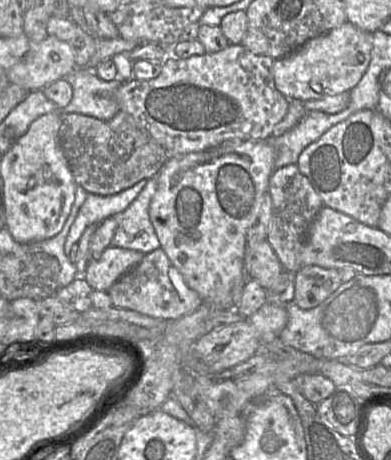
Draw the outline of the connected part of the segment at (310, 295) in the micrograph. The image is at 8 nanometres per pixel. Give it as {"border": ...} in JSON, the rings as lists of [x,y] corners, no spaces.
{"border":[[[302,266],[294,278],[293,302],[303,310],[323,303],[342,284],[339,270],[320,266]]]}

